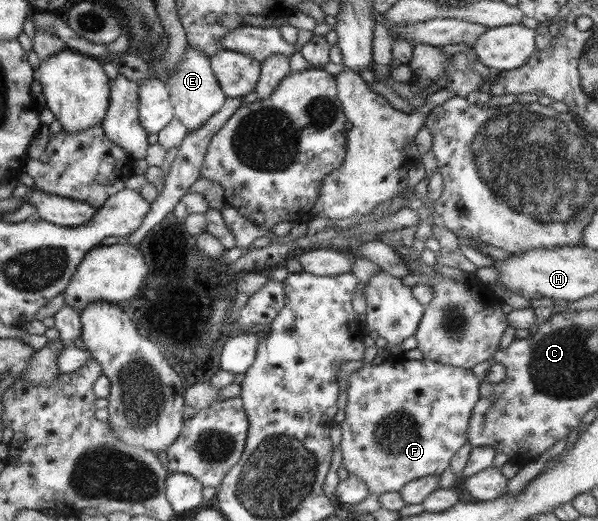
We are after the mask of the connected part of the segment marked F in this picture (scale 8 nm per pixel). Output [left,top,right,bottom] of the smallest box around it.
[339,355,479,495]

